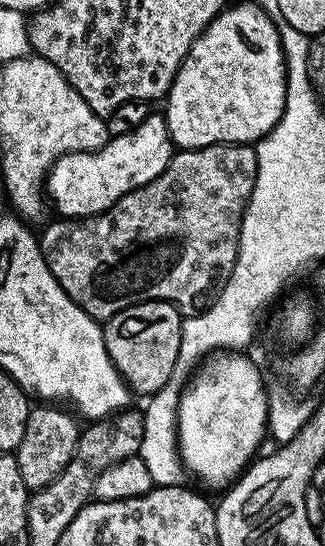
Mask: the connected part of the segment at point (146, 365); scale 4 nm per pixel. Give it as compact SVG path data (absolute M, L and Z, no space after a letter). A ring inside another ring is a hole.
M135 302L130 308L122 308L113 318L103 323L106 352L124 378L129 391L133 395L157 394L170 380L170 372L174 372L174 364L178 360L178 344L182 344L182 315L170 302Z

